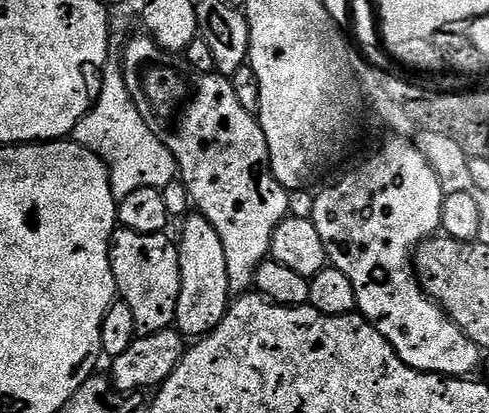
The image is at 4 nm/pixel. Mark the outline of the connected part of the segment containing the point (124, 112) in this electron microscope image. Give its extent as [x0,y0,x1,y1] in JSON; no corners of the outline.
[73,62,177,197]

